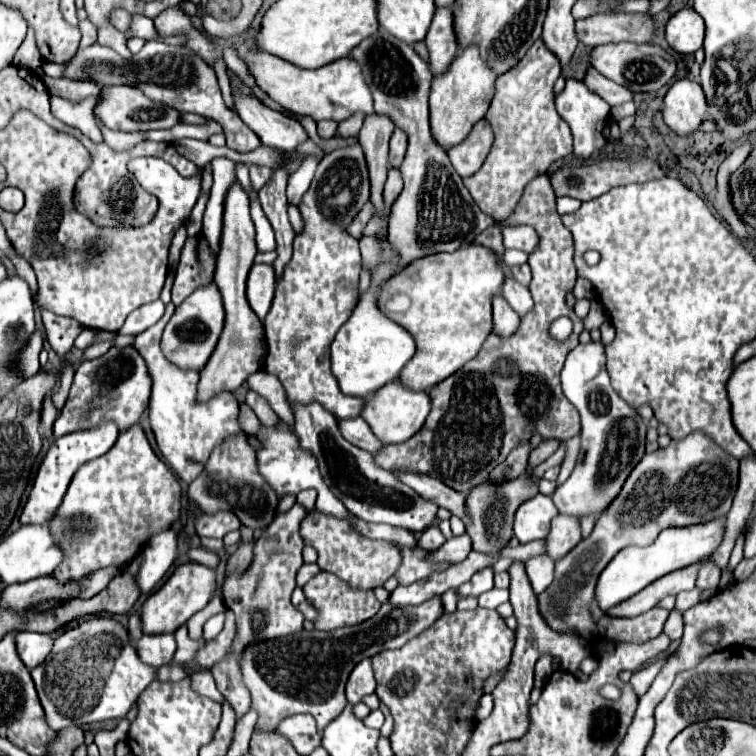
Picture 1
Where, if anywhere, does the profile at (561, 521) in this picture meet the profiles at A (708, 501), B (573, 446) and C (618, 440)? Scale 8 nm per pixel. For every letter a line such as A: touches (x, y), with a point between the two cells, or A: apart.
A: touches (570, 549)
B: apart
C: touches (570, 514)

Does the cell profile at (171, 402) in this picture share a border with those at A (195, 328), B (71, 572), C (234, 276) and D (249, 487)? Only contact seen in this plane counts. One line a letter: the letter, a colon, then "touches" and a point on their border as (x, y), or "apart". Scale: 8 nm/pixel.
A: touches (161, 336)
B: touches (171, 469)
C: touches (214, 395)
D: touches (213, 450)

